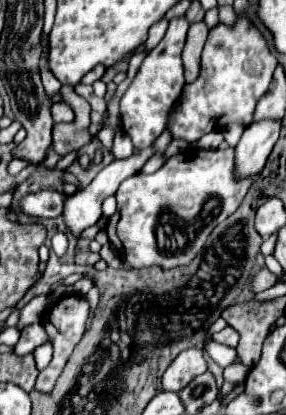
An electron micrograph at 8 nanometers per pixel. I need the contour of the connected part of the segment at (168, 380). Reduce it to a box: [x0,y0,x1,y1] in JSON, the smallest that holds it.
[163,348,207,392]

